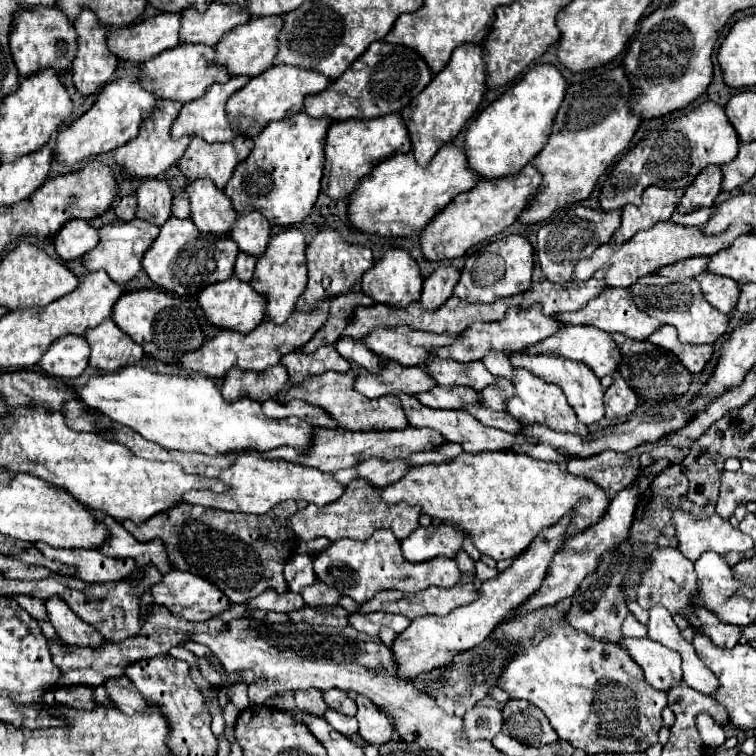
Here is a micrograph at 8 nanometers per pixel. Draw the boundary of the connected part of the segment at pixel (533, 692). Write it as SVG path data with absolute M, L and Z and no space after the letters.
M562 599L560 603L556 603L552 607L544 607L544 609L538 609L534 613L528 613L528 615L516 615L512 621L506 621L500 627L496 627L496 631L492 631L492 635L496 639L518 641L518 643L528 639L530 635L534 635L536 629L548 629L550 631L550 637L546 637L536 647L522 649L518 653L518 657L514 657L506 665L498 687L508 691L512 699L526 699L526 701L534 703L548 717L550 725L554 727L558 737L568 741L576 749L582 749L590 755L592 753L636 753L630 749L632 739L628 745L628 735L630 737L636 735L634 745L640 751L646 751L650 745L658 743L658 731L662 727L660 713L666 707L666 693L656 691L646 683L640 667L636 667L636 663L632 663L632 657L620 645L596 643L586 633L570 627L564 621L564 613L568 609L570 609L570 599Z

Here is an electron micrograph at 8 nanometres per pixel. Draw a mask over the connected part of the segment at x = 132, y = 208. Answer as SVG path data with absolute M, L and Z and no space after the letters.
M128 195L128 197L122 197L116 205L116 215L118 219L122 221L132 221L134 215L136 215L136 197L134 195Z

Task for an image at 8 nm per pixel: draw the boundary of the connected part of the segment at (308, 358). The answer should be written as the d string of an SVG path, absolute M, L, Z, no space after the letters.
M324 345L310 355L302 351L292 351L284 355L280 363L286 367L290 375L290 385L300 385L306 377L322 375L326 371L346 373L350 369L350 363L344 357L340 357L340 353L332 345Z

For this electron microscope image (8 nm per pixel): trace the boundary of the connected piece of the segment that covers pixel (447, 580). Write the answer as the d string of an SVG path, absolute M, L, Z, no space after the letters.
M376 531L366 541L338 539L326 551L314 559L314 573L320 581L330 587L336 587L344 595L352 597L358 603L366 603L380 591L400 589L402 593L418 593L432 585L436 587L454 587L460 581L460 571L454 559L436 557L424 563L410 563L400 551L400 541L392 531Z

